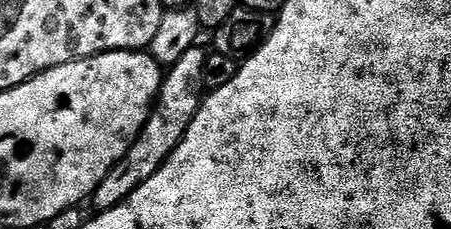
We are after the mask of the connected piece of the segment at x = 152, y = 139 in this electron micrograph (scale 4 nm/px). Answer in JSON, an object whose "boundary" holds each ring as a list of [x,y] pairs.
{"boundary":[[[194,47],[187,51],[187,55],[183,55],[183,59],[179,59],[179,63],[168,66],[161,82],[161,90],[157,93],[157,102],[153,105],[143,131],[137,136],[127,155],[123,155],[123,159],[119,159],[119,163],[115,163],[115,167],[111,167],[107,175],[103,175],[103,183],[99,183],[99,187],[93,192],[91,205],[94,205],[94,210],[114,209],[119,203],[126,201],[139,186],[151,179],[151,175],[159,171],[159,167],[163,167],[165,160],[175,151],[187,127],[195,119],[206,92],[203,85],[206,54],[205,49]]]}

